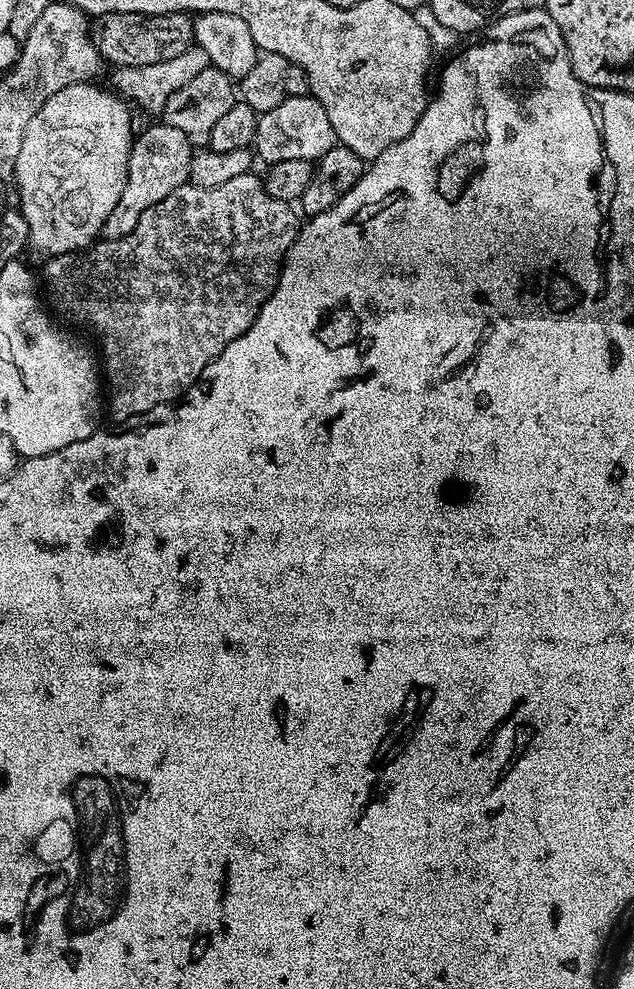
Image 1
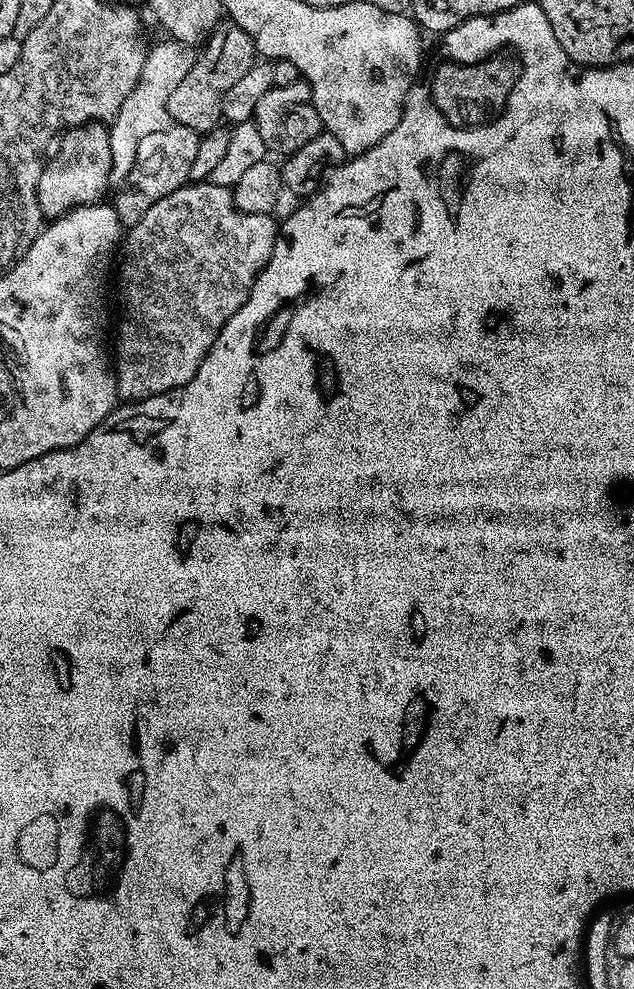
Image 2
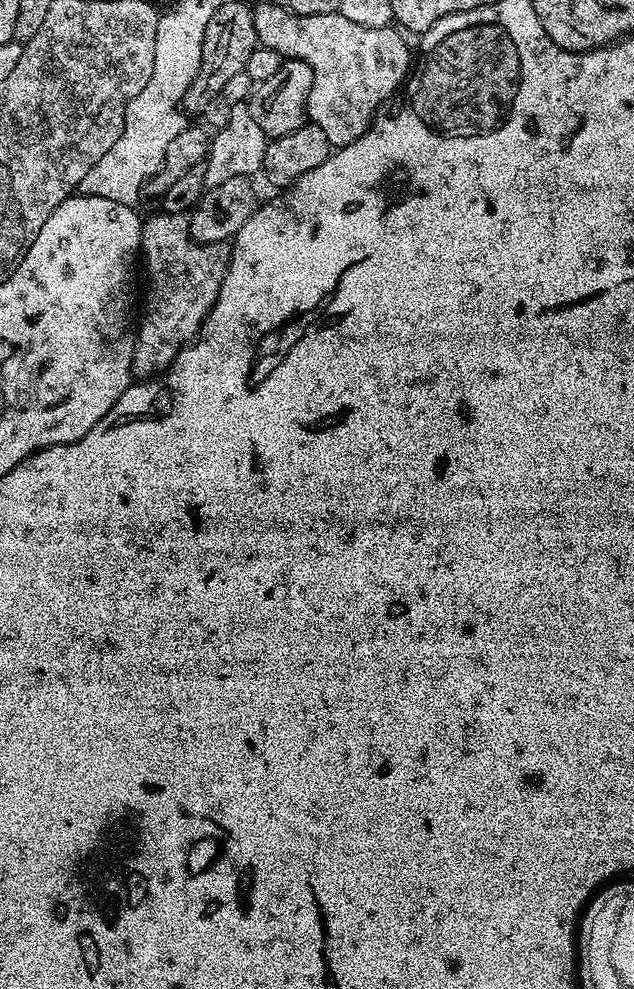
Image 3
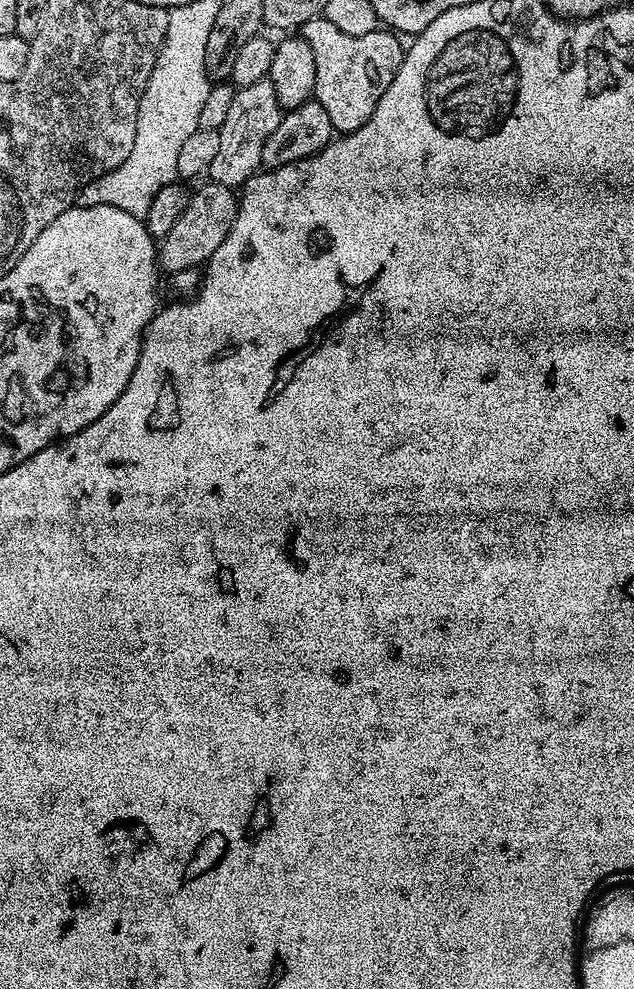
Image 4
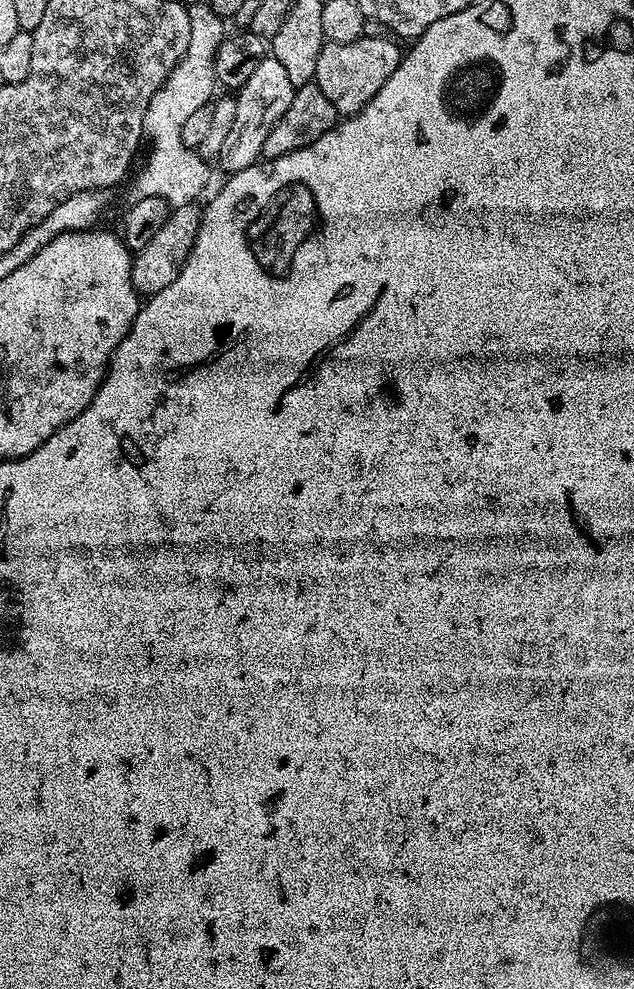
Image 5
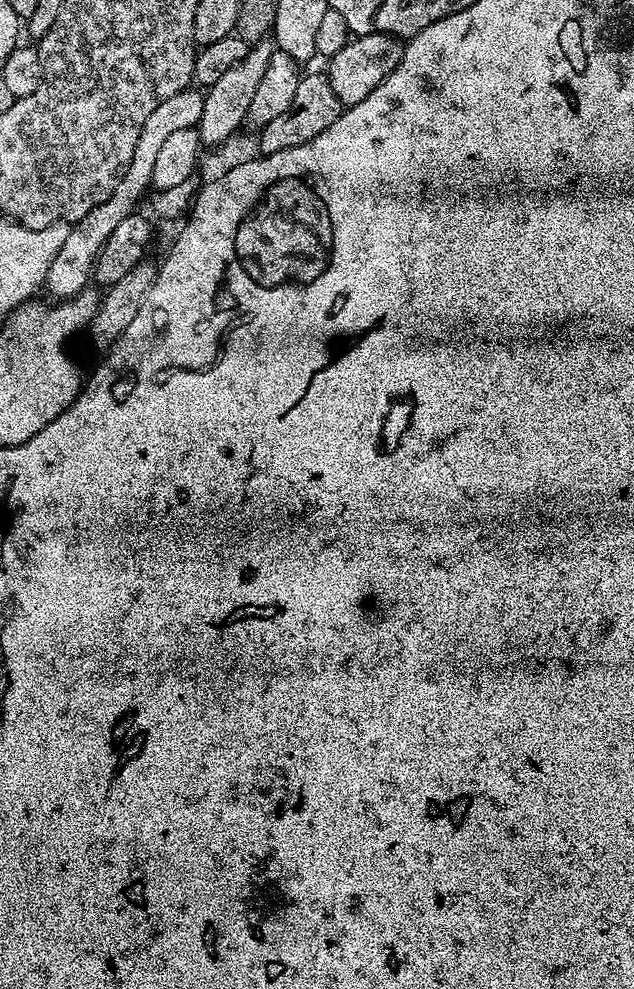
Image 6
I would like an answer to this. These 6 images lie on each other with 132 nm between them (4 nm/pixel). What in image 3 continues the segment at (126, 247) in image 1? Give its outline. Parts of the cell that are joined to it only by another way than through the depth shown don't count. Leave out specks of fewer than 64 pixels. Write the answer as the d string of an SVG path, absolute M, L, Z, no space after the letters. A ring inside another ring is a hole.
M160 210L157 211L157 216L152 216L143 221L144 229L142 230L142 238L140 239L140 252L142 260L144 256L144 264L148 267L148 297L144 300L144 313L140 316L140 329L137 327L134 332L136 345L134 346L134 358L132 359L132 375L136 378L156 378L165 370L171 368L174 358L180 351L192 343L197 336L200 335L200 330L204 326L204 319L208 317L208 311L214 306L214 302L218 298L218 290L224 281L224 275L228 269L228 256L225 249L220 244L198 244L192 238L192 229L190 227L189 217L185 214L170 214L169 212Z

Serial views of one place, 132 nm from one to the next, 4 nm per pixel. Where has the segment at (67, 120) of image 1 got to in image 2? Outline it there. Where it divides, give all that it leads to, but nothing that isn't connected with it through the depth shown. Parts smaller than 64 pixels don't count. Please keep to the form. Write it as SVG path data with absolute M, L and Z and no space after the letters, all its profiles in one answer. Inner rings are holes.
M100 122L81 124L78 128L67 129L59 137L54 151L47 157L38 184L40 211L45 217L63 216L71 208L94 204L110 185L112 155L110 154L109 129Z

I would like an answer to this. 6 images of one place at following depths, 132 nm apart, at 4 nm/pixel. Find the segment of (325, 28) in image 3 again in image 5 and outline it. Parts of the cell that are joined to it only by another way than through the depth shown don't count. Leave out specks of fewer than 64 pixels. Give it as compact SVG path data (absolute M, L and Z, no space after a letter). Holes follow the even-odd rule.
M365 34L354 42L325 43L322 54L318 54L314 83L322 90L322 94L326 94L326 98L330 98L334 110L341 117L347 118L355 112L361 112L366 102L370 102L370 98L374 98L374 94L386 86L386 78L390 78L390 74L394 74L400 65L402 48L396 45L399 43L395 39L384 36Z

